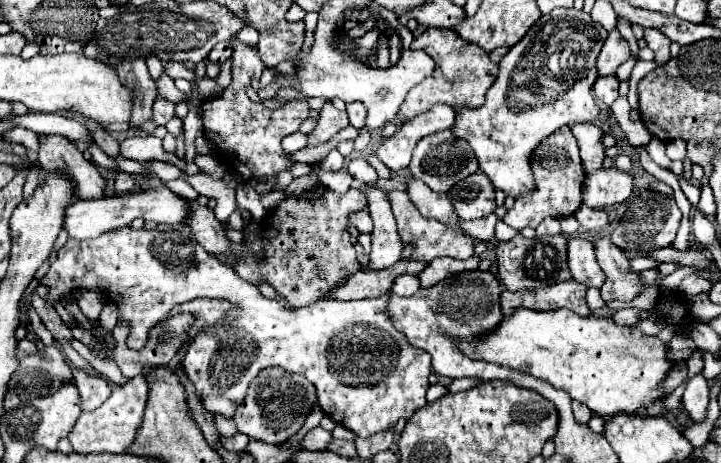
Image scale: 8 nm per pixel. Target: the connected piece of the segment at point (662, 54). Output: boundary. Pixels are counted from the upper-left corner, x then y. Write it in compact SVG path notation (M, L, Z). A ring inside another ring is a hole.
M646 30L644 40L646 40L648 48L654 52L656 64L662 66L666 60L670 60L670 40L660 30Z

